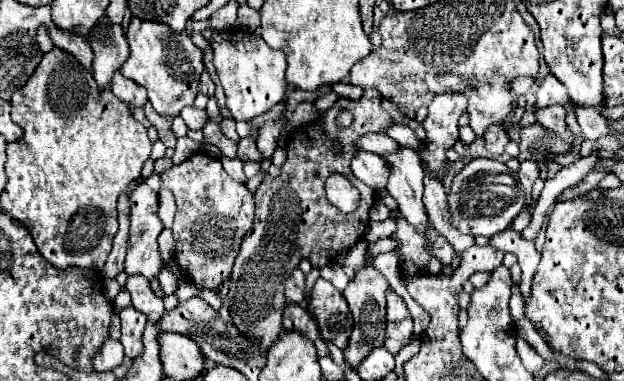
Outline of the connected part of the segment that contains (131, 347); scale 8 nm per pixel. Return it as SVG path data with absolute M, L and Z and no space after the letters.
M129 306L119 312L119 318L121 318L121 334L123 334L119 342L123 344L125 354L129 358L135 358L143 350L141 339L145 324L147 324L147 316L141 314L139 310L135 310L133 306Z

